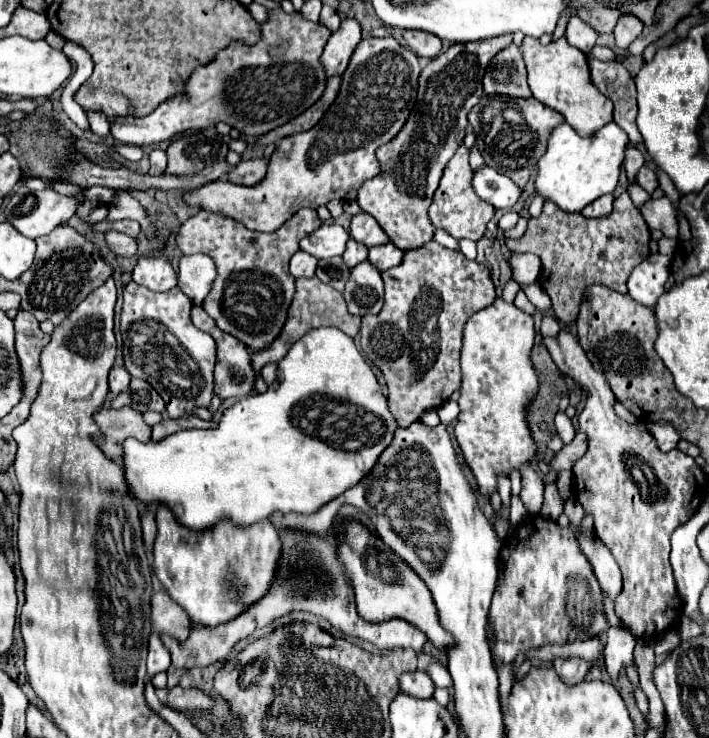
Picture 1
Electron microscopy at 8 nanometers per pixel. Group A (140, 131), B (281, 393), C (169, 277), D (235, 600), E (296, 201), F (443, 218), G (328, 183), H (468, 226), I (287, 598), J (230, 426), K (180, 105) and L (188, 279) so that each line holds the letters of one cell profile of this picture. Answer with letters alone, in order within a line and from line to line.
A K
B J
C
D
E G
F H
I
L

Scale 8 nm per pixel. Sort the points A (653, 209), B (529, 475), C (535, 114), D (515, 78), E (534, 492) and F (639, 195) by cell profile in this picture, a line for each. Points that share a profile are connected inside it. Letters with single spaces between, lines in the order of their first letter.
A
B E
C
D
F

